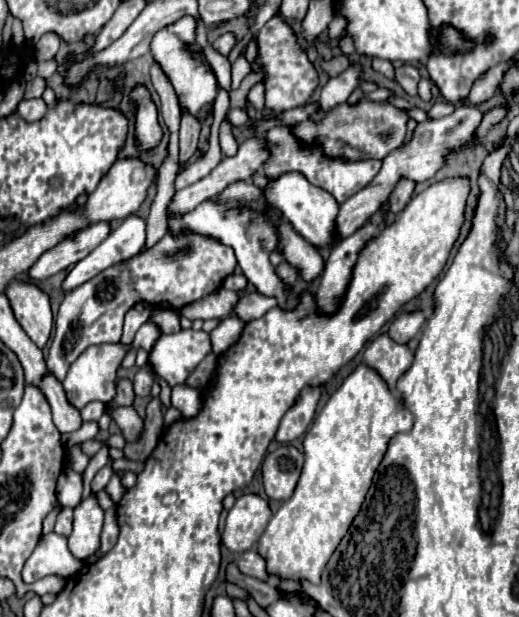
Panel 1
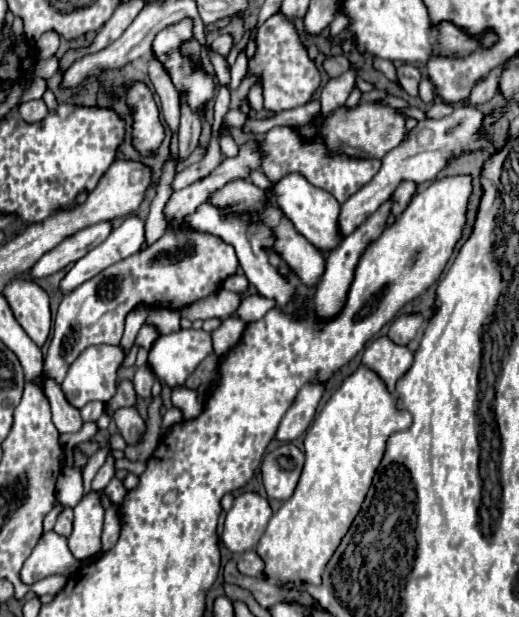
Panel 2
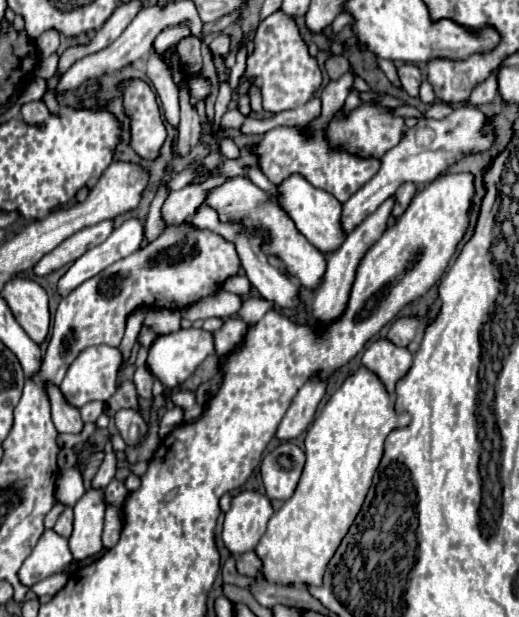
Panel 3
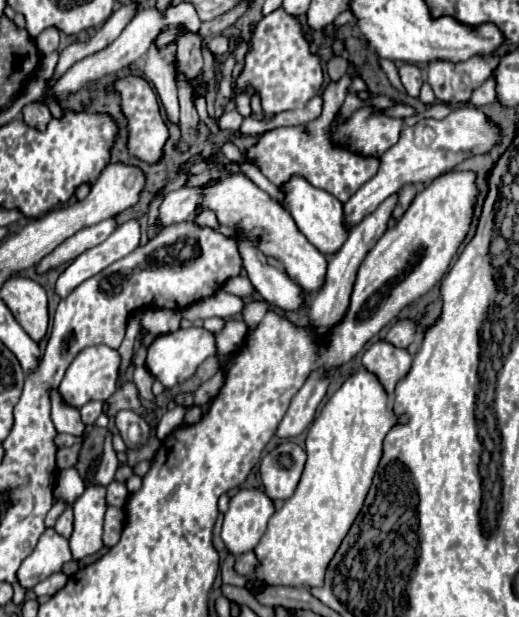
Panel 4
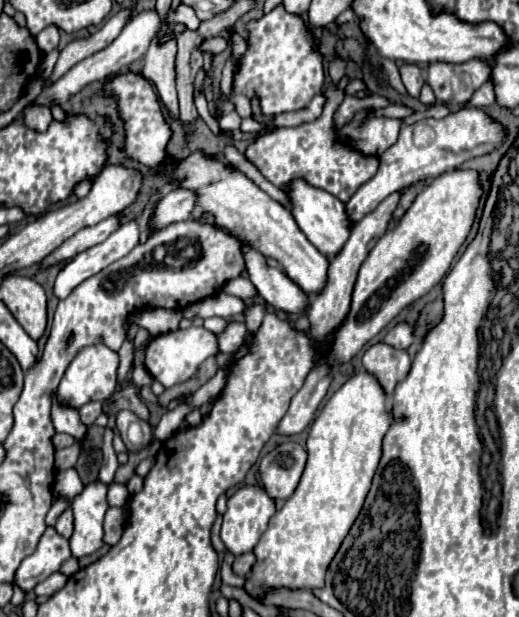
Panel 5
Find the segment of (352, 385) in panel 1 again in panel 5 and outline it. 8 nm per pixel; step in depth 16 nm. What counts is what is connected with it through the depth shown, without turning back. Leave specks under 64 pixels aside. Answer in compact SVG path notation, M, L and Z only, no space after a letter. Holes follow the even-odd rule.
M366 370L356 372L352 378L344 382L344 386L338 392L334 392L334 396L322 408L320 416L312 422L312 428L306 440L308 462L296 492L272 516L266 532L262 534L260 542L254 548L258 562L244 584L244 588L252 596L260 596L264 590L276 588L276 586L308 588L308 590L324 586L326 568L332 562L344 536L348 534L350 526L354 524L356 516L362 510L364 498L372 484L372 476L380 462L382 440L390 426L392 426L392 412L386 408L386 392L384 388L380 388L380 382Z

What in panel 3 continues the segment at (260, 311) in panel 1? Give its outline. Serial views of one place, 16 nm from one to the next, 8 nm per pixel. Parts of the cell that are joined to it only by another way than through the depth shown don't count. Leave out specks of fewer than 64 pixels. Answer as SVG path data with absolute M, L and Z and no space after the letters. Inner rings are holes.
M246 296L246 298L242 298L242 306L240 306L238 314L246 324L254 324L270 308L274 308L274 304L270 300L264 300L262 296Z

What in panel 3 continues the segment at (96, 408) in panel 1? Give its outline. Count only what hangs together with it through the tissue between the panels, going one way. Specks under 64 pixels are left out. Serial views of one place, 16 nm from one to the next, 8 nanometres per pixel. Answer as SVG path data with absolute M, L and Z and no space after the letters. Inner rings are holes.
M88 402L84 408L80 408L84 422L96 422L102 412L104 412L104 402Z

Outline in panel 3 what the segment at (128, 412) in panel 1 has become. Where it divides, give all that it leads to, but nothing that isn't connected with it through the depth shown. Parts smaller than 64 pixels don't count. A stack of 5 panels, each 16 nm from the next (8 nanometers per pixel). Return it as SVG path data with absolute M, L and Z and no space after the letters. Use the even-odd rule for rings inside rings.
M122 408L122 410L118 410L118 412L114 414L114 420L116 420L116 426L118 426L118 430L120 430L120 434L122 434L122 438L124 438L124 442L126 442L128 446L138 444L138 440L146 434L146 422L144 422L142 416L140 416L136 410L132 410L132 408ZM132 426L138 428L140 436L130 436L130 428L132 428Z

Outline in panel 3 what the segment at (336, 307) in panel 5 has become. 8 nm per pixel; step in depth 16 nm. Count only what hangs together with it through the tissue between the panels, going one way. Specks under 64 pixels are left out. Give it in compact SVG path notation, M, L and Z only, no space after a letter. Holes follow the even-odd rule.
M388 198L374 214L370 214L352 234L348 234L348 238L342 242L342 246L338 250L334 250L330 256L328 256L328 266L326 266L326 274L322 278L322 284L318 286L318 290L314 292L314 298L312 298L312 310L310 310L310 316L312 320L316 320L318 324L326 324L326 322L332 322L336 320L342 310L346 308L346 302L348 302L348 294L350 294L350 286L354 282L354 272L356 272L356 266L360 262L360 258L364 256L364 252L382 236L382 232L386 230L386 222L388 222L388 216L392 212L392 204L394 204L394 198Z

